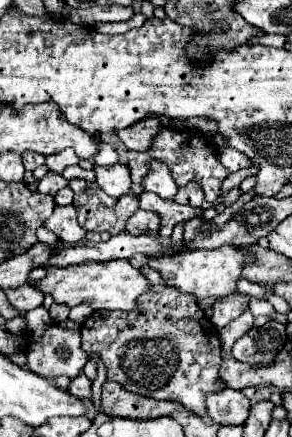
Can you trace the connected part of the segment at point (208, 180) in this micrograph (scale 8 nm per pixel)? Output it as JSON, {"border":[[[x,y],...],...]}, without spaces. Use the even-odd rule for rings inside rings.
{"border":[[[161,128],[159,134],[155,136],[155,142],[153,142],[151,150],[147,150],[147,152],[127,152],[127,160],[129,160],[135,184],[139,184],[141,178],[145,176],[147,162],[151,158],[159,158],[161,162],[165,162],[171,168],[173,180],[175,180],[177,186],[185,186],[189,182],[197,182],[199,186],[203,186],[207,202],[217,200],[217,186],[221,186],[221,182],[229,174],[221,166],[221,162],[217,160],[217,150],[213,146],[209,146],[209,144],[203,144],[201,136],[193,134],[191,130],[165,130],[165,128]]]}

